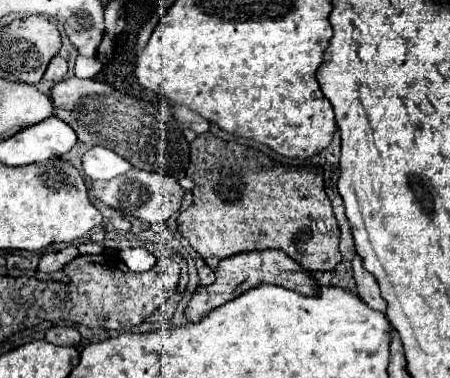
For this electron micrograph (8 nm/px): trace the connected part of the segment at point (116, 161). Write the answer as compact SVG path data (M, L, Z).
M93 146L83 154L83 172L91 180L111 180L129 172L131 168L133 166L125 158L103 146Z

